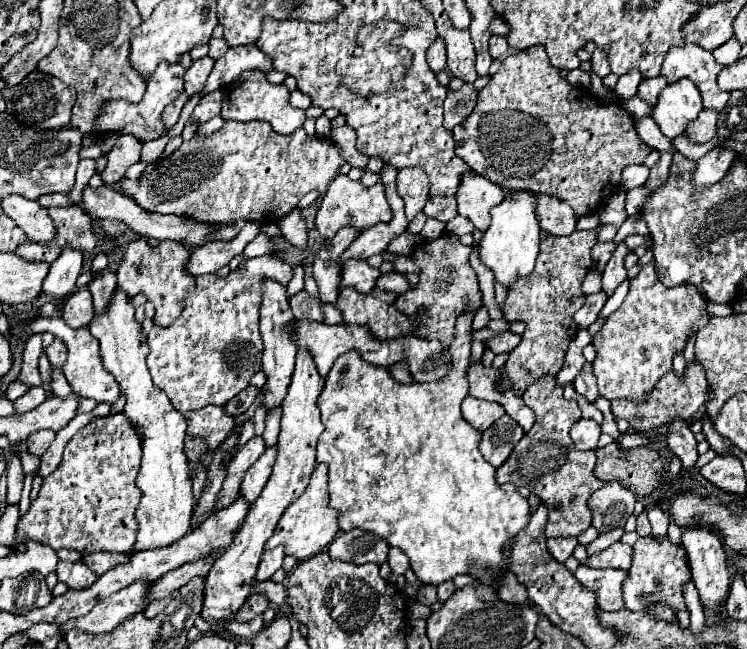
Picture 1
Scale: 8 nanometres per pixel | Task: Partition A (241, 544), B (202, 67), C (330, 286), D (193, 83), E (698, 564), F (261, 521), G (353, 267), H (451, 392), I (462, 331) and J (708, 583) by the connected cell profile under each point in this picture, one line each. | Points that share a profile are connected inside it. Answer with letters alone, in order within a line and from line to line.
A F
B D
C
E J
G
H I

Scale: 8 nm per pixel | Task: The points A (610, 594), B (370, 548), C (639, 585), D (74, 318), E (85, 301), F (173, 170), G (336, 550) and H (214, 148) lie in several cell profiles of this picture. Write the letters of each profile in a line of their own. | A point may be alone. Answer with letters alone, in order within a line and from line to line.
A
B G
C
D E
F H

